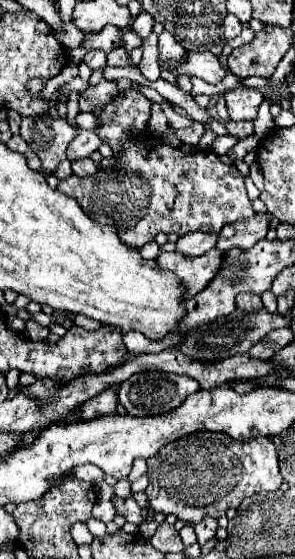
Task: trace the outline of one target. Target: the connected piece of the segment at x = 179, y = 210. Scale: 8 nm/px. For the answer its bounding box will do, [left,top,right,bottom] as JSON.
[57,87,255,249]

